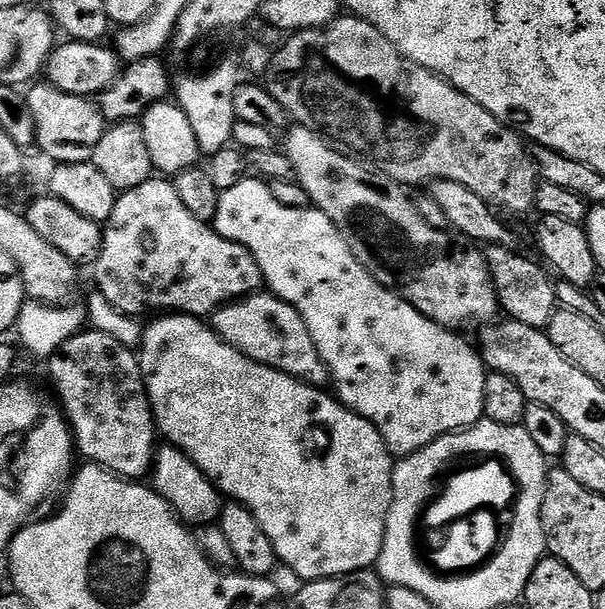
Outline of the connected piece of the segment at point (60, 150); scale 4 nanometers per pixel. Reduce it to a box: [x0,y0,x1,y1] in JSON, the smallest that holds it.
[25,81,105,165]

